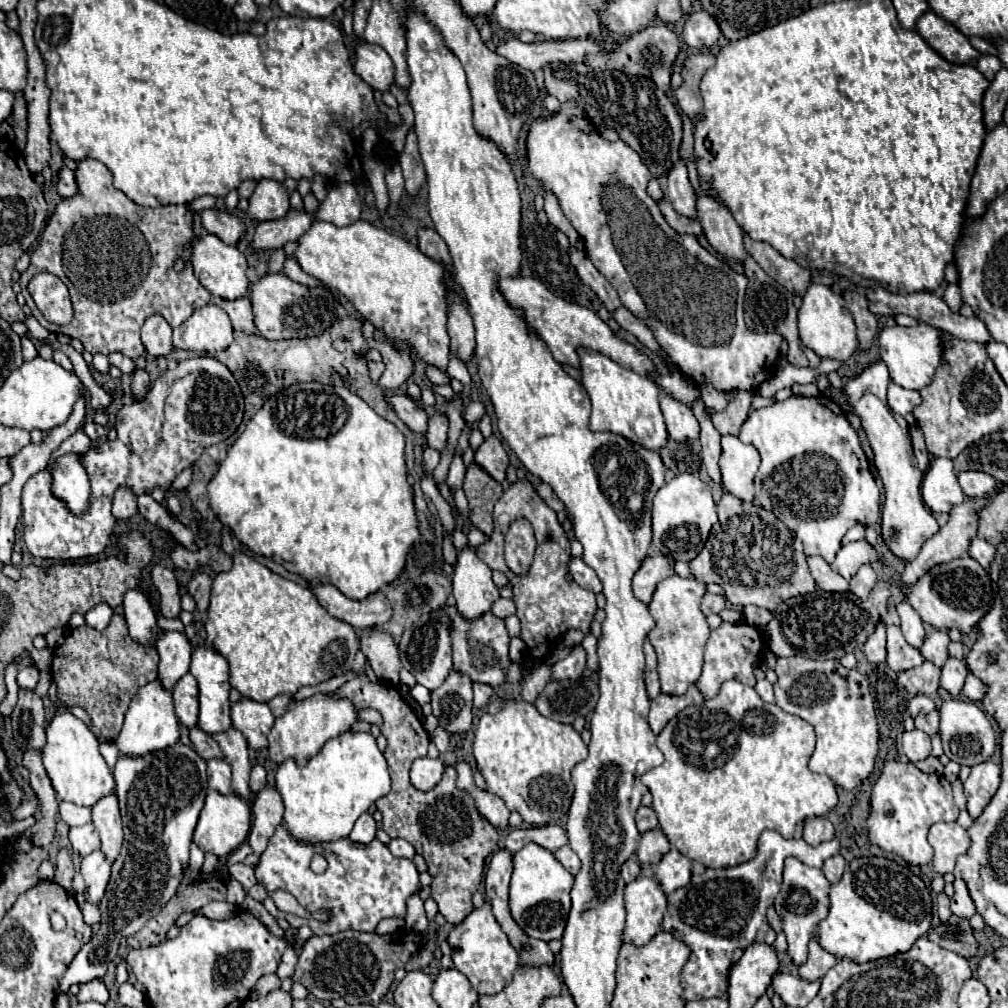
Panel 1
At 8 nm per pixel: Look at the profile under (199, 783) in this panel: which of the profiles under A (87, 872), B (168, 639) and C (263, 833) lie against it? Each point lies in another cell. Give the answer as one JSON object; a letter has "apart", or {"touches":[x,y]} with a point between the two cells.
{"A":{"touches":[106,886]},"B":"apart","C":"apart"}

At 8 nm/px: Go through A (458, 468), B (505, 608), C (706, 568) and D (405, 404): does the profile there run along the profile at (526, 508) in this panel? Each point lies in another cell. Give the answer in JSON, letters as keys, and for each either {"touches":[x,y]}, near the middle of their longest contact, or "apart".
{"A":"apart","B":{"touches":[515,605]},"C":"apart","D":"apart"}

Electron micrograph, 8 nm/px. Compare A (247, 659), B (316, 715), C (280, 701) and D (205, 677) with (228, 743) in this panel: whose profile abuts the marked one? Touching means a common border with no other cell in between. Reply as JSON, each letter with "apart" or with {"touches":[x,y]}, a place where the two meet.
{"A":"apart","B":"apart","C":"apart","D":{"touches":[222,732]}}

